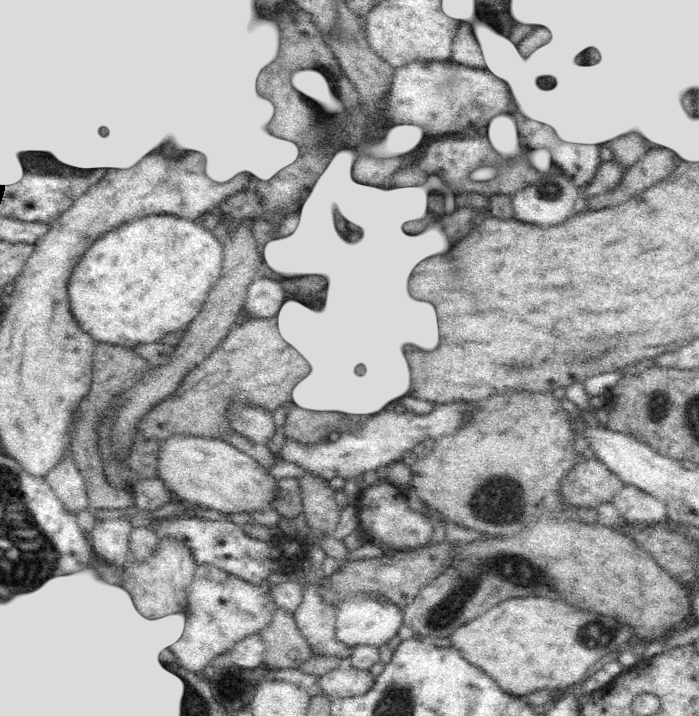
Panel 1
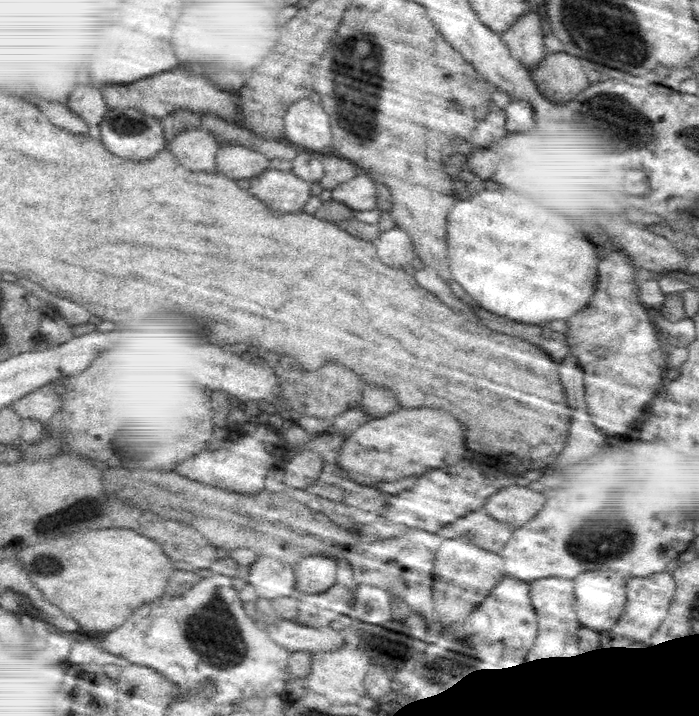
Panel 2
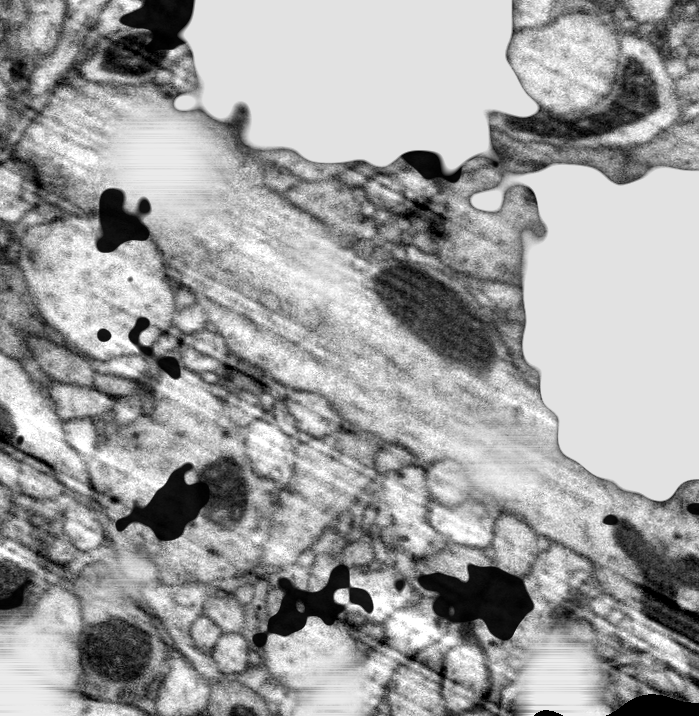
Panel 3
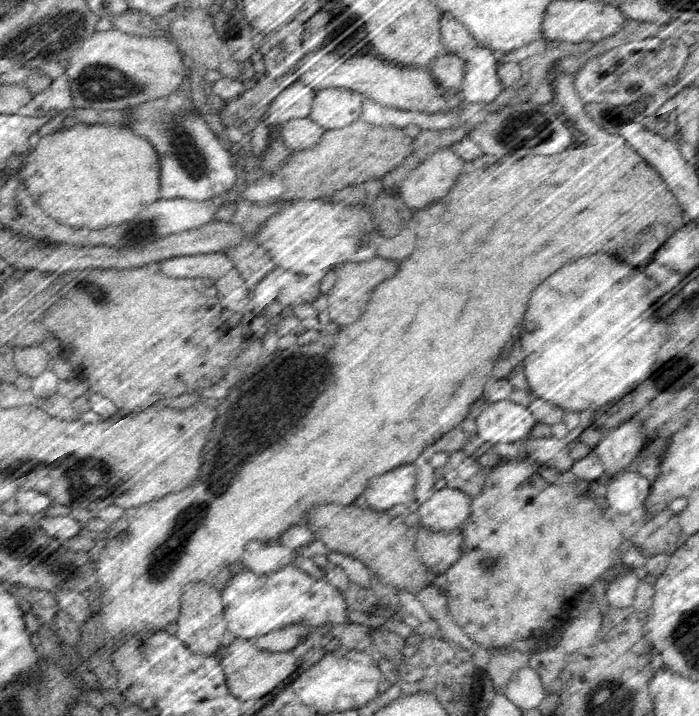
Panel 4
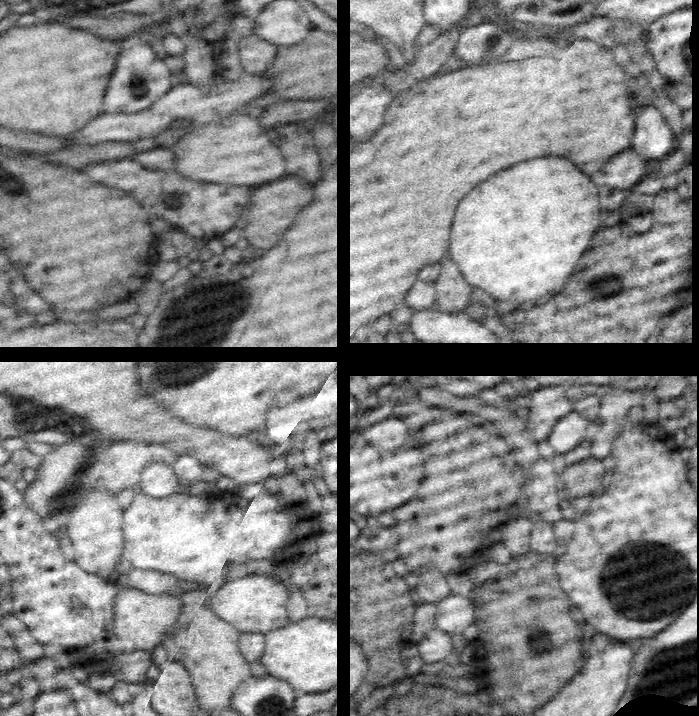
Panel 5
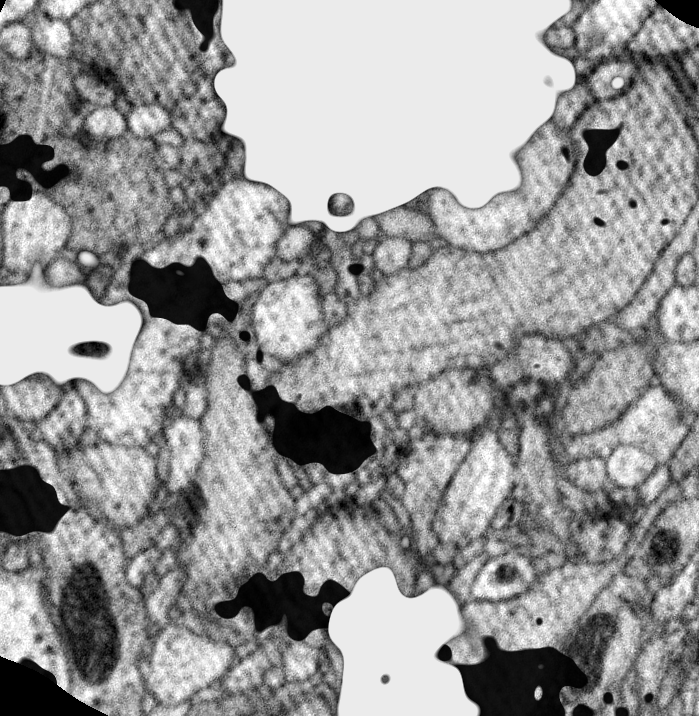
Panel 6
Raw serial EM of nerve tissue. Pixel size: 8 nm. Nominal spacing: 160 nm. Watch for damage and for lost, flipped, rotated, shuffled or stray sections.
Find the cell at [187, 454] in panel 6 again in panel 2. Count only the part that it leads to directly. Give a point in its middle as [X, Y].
[128, 133]

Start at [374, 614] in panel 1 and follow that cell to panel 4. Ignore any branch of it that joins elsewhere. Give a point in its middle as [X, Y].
[294, 102]

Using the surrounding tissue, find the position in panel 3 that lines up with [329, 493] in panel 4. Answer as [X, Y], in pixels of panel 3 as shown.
[375, 406]

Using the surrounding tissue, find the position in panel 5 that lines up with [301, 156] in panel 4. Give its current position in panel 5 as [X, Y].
[243, 71]

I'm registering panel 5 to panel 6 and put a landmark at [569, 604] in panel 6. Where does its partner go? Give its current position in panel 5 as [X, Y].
[133, 24]

